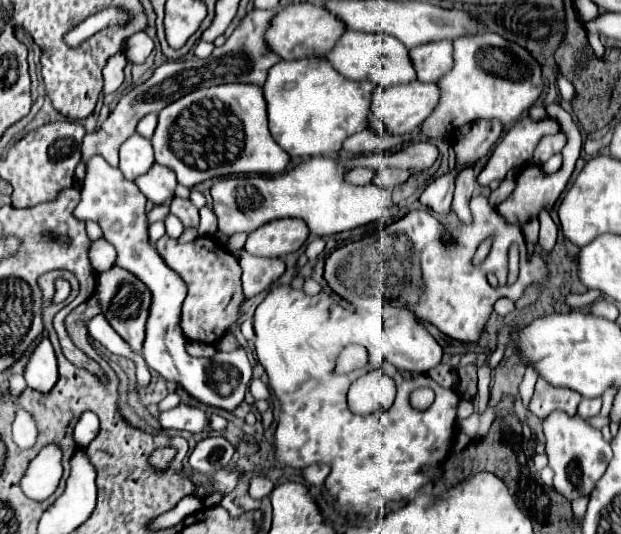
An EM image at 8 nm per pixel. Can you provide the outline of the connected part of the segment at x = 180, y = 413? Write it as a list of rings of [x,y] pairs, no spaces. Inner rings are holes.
[[[179,403],[175,409],[163,411],[159,415],[159,423],[163,429],[185,429],[193,433],[193,423],[199,425],[199,429],[207,429],[207,415],[199,407]]]

